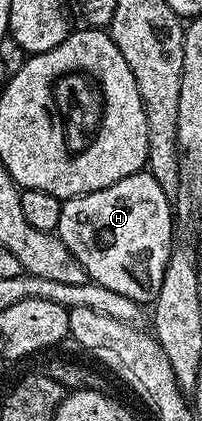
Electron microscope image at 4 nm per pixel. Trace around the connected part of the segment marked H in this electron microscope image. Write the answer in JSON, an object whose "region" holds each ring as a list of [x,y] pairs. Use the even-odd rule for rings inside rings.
{"region":[[[142,171],[135,175],[127,175],[127,179],[119,179],[119,183],[115,183],[106,189],[91,191],[78,197],[62,200],[61,214],[59,215],[59,223],[55,232],[61,238],[61,242],[67,247],[67,251],[71,251],[73,258],[81,264],[86,278],[92,284],[107,287],[107,291],[115,291],[115,295],[127,295],[127,299],[138,303],[152,303],[159,295],[159,287],[163,287],[163,275],[167,271],[169,256],[175,244],[175,236],[173,237],[173,209],[169,205],[172,205],[171,198],[165,194],[163,187],[159,187],[159,183],[155,183],[155,179],[148,171]]]}

